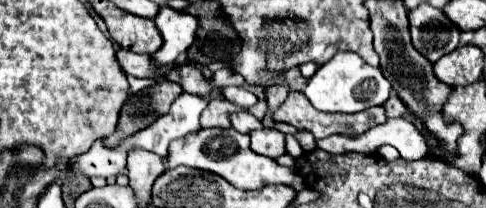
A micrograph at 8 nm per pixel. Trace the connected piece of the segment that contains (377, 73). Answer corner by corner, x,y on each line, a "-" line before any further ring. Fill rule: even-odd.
338,52
330,62
322,64
316,74
308,80
308,86
304,90
312,106
322,112
362,112
370,106
384,104
390,92
392,86
384,78
382,70
372,68
354,52

